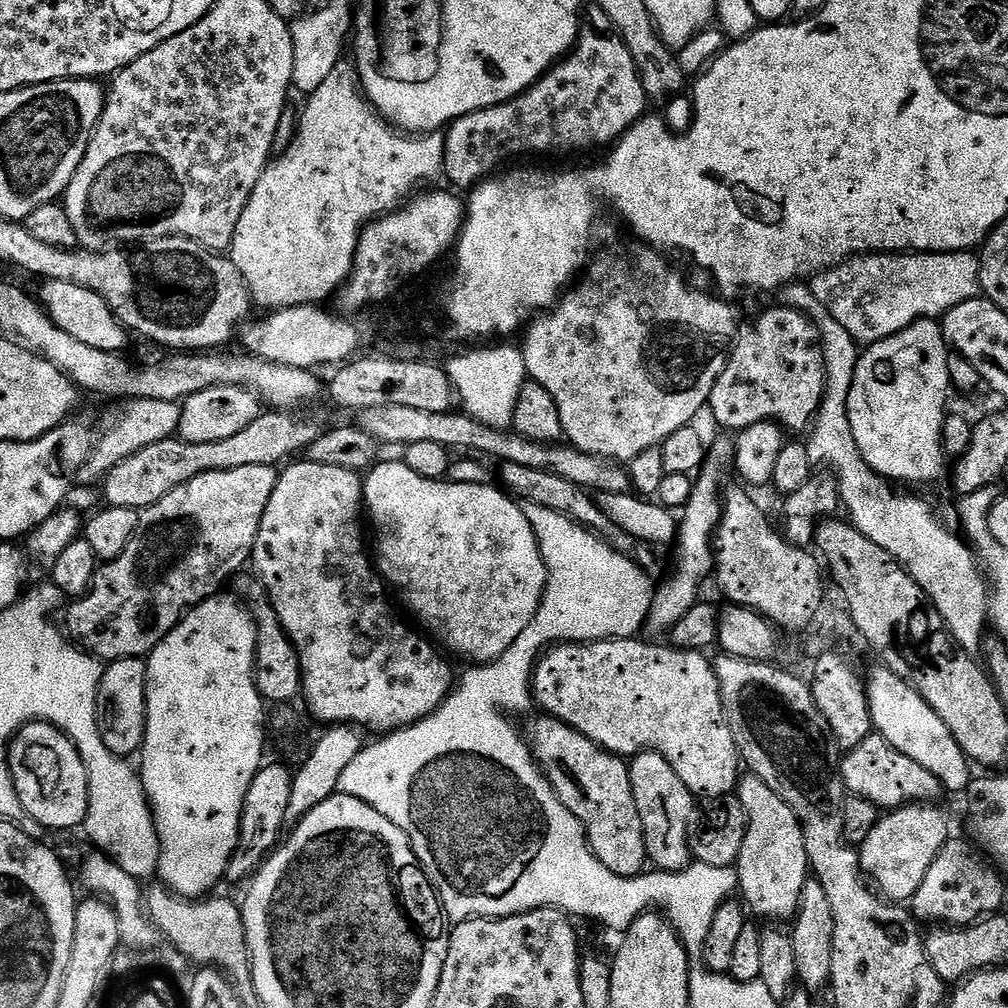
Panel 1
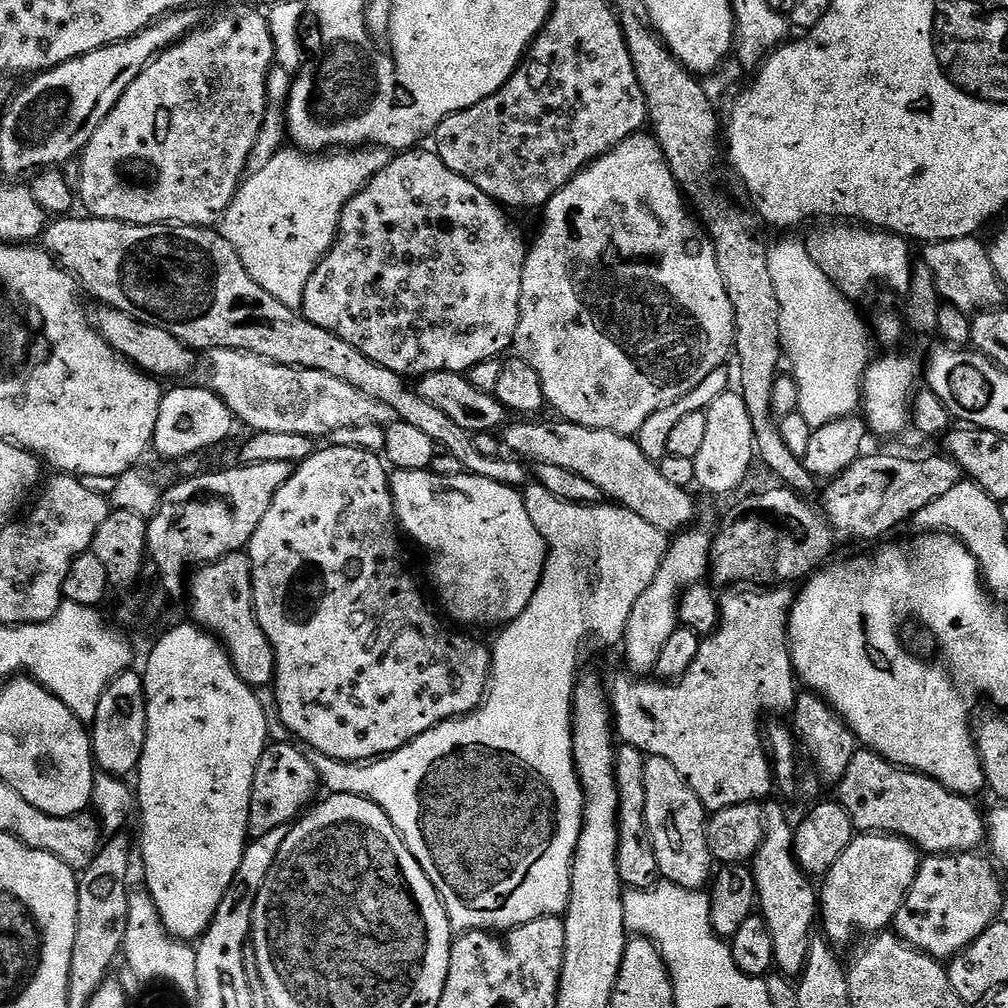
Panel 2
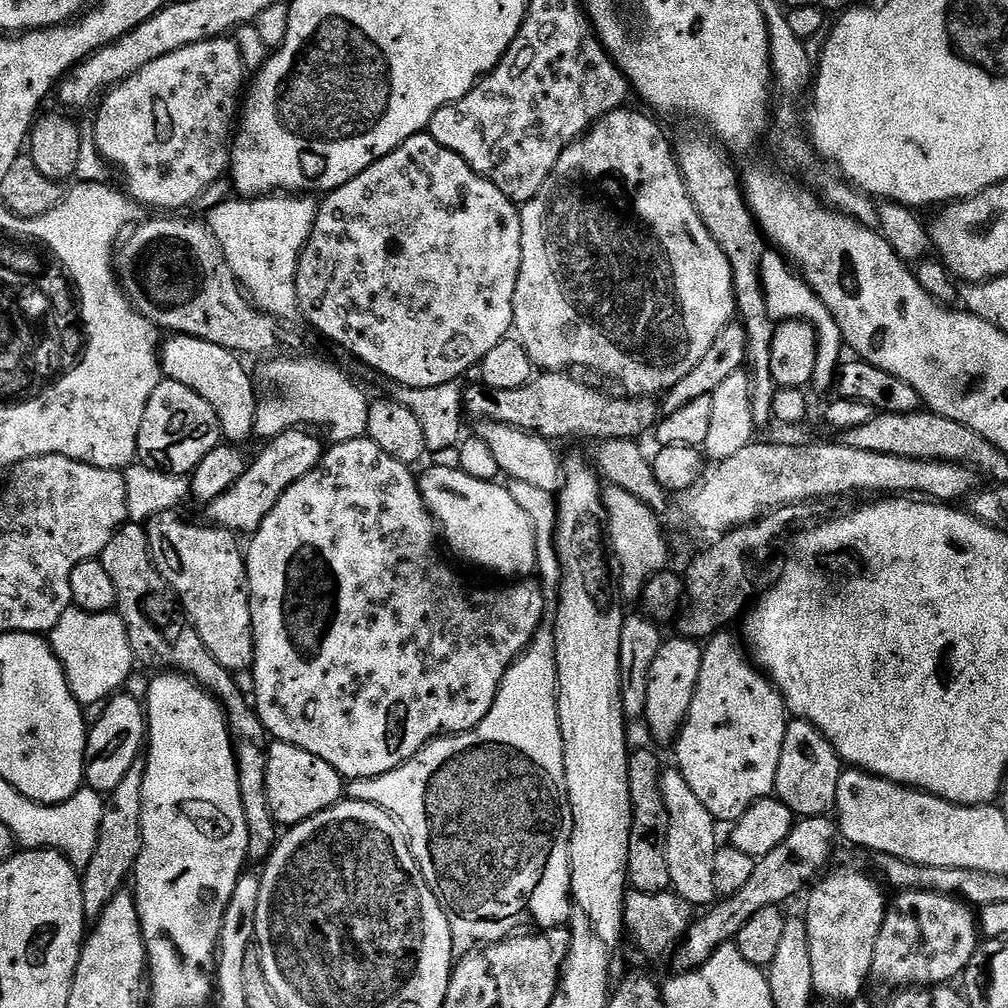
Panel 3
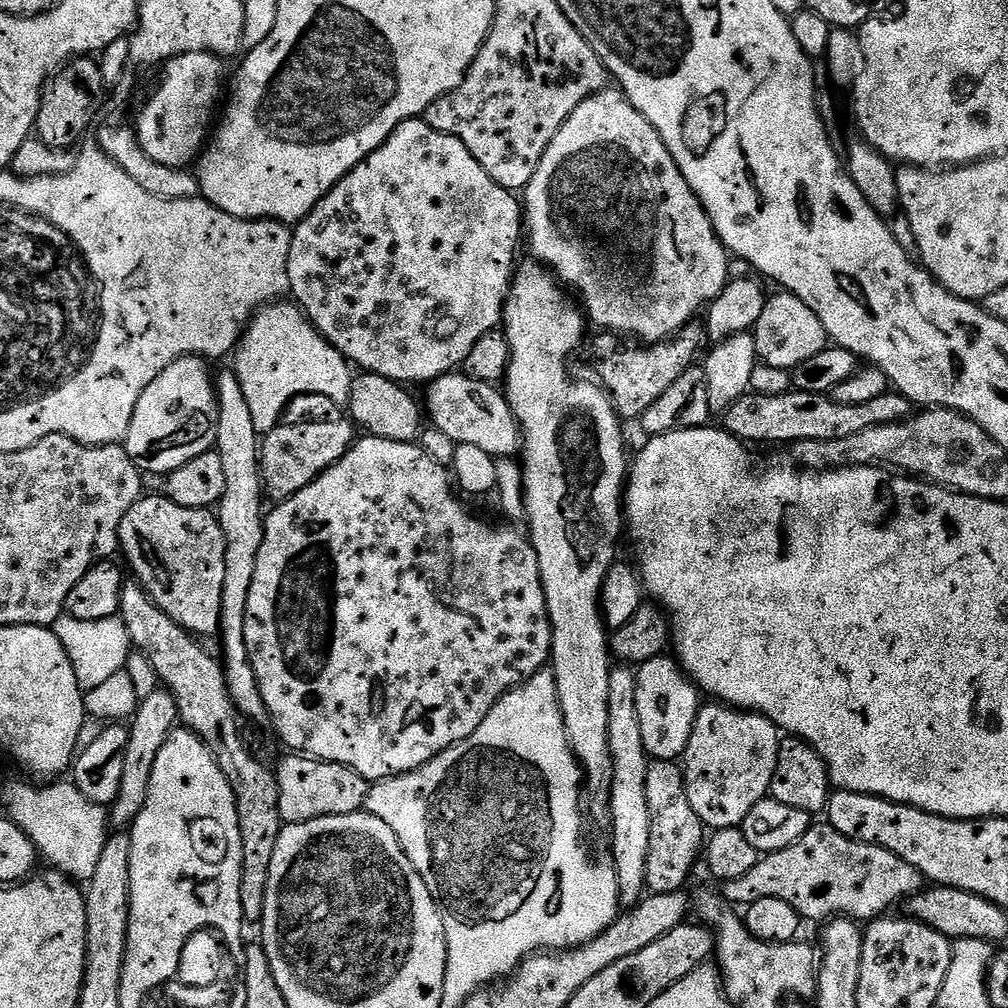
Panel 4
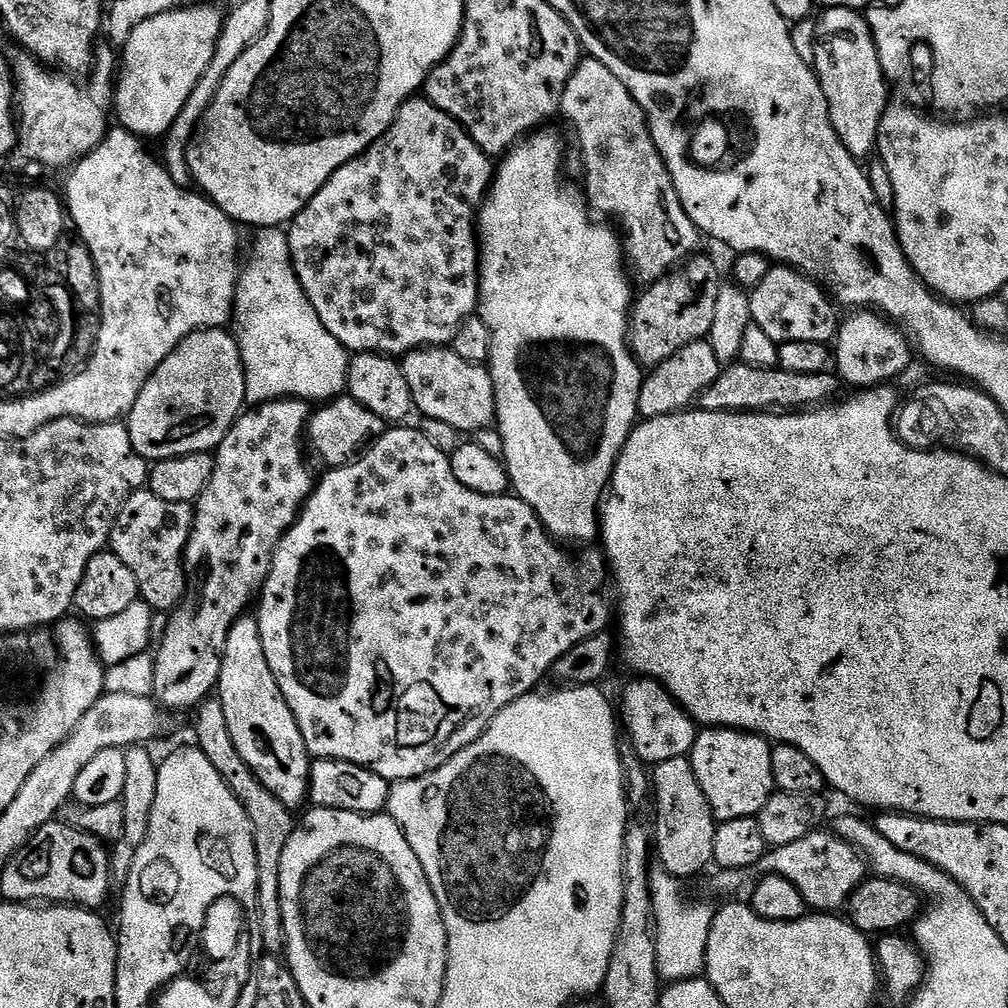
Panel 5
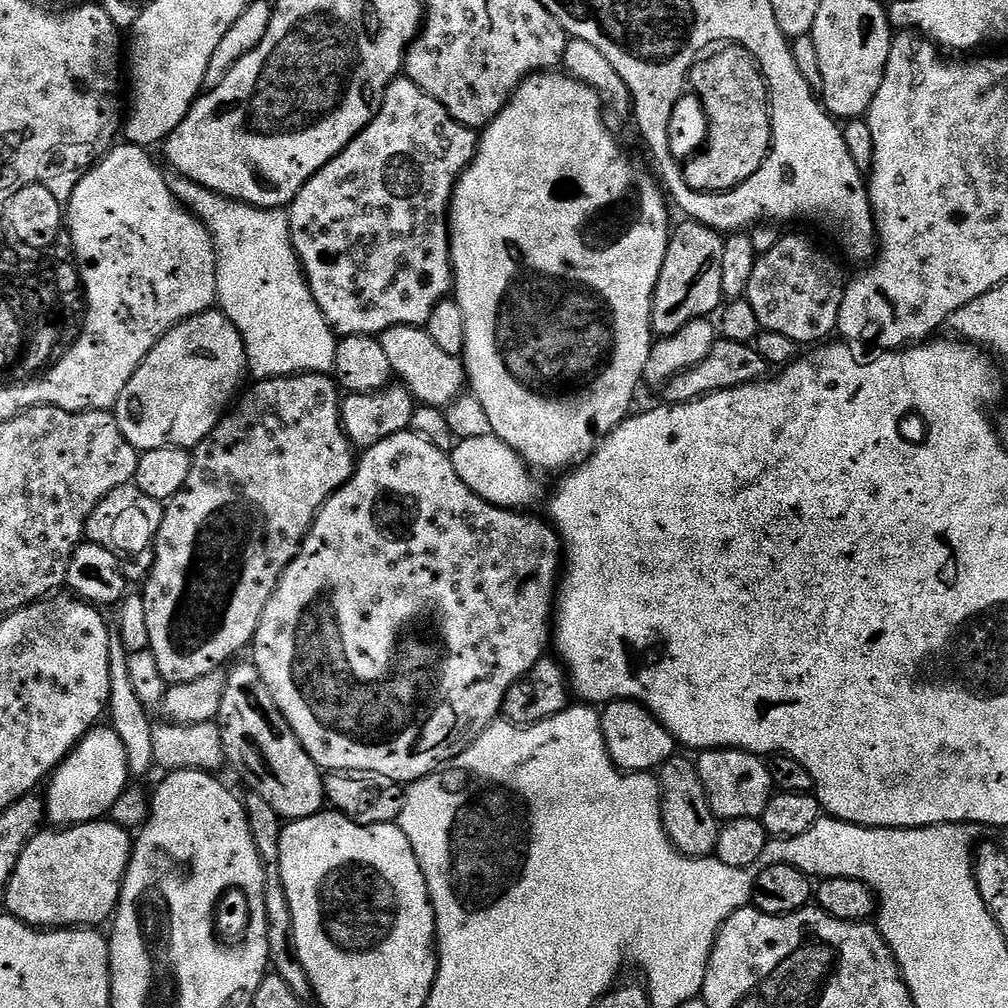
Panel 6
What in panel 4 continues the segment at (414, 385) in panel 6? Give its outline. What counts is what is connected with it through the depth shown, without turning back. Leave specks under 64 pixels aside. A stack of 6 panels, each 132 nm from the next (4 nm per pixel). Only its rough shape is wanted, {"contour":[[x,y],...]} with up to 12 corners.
{"contour":[[463,371],[431,381],[426,412],[457,446],[521,451],[497,385]]}

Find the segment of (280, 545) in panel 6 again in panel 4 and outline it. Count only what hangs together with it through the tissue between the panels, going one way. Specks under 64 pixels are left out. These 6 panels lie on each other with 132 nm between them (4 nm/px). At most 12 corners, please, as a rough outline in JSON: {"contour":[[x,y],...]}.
{"contour":[[171,691],[139,701],[130,720],[113,825],[146,806],[158,750],[177,731]]}

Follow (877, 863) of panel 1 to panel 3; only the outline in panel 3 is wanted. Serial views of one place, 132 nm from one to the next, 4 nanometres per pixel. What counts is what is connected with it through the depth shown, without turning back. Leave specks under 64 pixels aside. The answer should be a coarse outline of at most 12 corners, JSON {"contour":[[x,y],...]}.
{"contour":[[856,868],[807,893],[816,996],[848,1004],[872,976],[886,888]]}

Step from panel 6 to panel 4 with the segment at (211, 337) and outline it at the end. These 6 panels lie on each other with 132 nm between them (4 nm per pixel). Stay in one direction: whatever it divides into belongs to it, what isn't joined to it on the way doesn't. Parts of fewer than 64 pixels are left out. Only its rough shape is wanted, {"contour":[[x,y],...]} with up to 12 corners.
{"contour":[[207,359],[175,360],[138,398],[122,447],[160,478],[213,451]]}

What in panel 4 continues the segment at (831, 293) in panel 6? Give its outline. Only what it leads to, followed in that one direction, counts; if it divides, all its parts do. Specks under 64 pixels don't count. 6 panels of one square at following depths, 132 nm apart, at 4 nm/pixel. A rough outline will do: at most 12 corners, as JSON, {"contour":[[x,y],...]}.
{"contour":[[783,290],[754,327],[756,355],[791,370],[829,347],[818,314]]}

